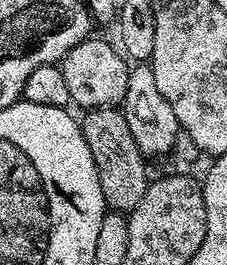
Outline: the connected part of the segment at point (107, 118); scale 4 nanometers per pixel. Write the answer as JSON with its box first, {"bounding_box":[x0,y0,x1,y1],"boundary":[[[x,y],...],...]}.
{"bounding_box":[79,107,151,214],"boundary":[[[120,107],[91,108],[82,116],[85,117],[80,117],[79,120],[81,133],[87,142],[87,150],[91,150],[91,158],[99,174],[99,190],[103,190],[105,207],[128,214],[135,210],[135,206],[139,206],[143,194],[147,194],[147,186],[151,183],[151,175],[145,169],[147,158],[139,150]]]}

